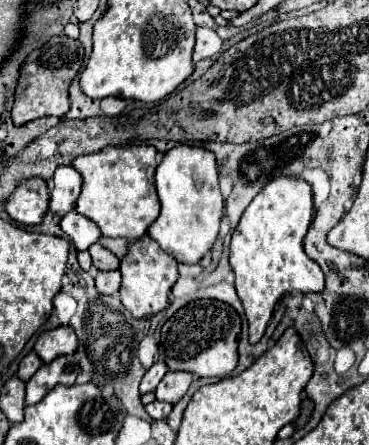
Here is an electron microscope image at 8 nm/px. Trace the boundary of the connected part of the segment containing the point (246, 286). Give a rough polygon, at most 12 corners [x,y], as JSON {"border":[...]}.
{"border":[[280,176],[230,240],[256,344],[288,292],[324,290],[310,184]]}

